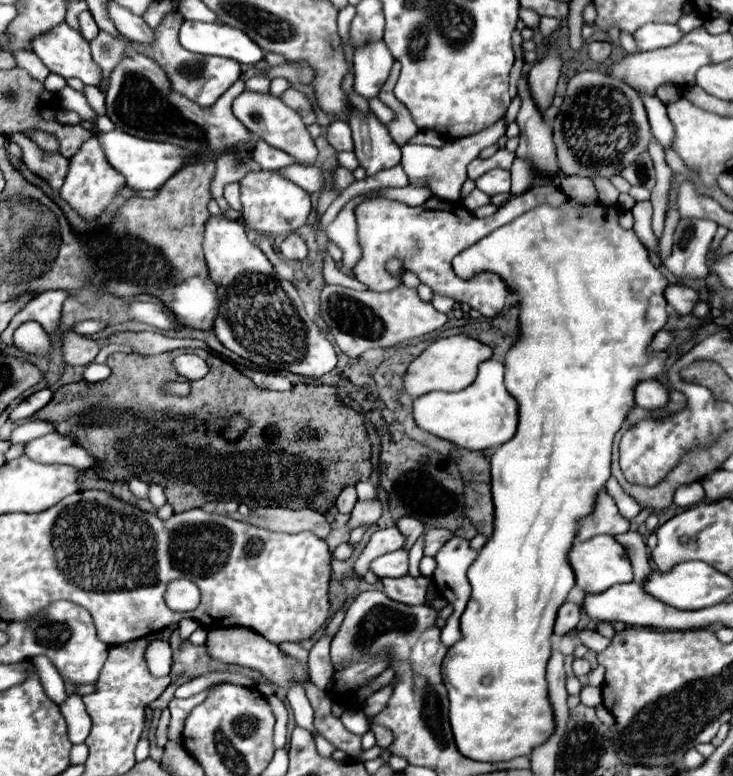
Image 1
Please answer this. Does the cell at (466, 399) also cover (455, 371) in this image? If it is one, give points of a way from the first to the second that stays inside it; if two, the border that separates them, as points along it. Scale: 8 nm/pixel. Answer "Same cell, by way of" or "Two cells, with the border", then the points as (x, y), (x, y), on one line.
Two cells, with the border (415, 400), (432, 391), (451, 393), (465, 389), (476, 379), (480, 363), (493, 358)

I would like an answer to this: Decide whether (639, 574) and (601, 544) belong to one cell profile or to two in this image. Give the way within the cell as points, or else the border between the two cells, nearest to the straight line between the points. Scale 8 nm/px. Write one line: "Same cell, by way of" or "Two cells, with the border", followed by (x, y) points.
Two cells, with the border (614, 536), (614, 539), (620, 545), (622, 545), (622, 547), (624, 547), (625, 552), (627, 553), (628, 559), (630, 560), (633, 569), (633, 580)

